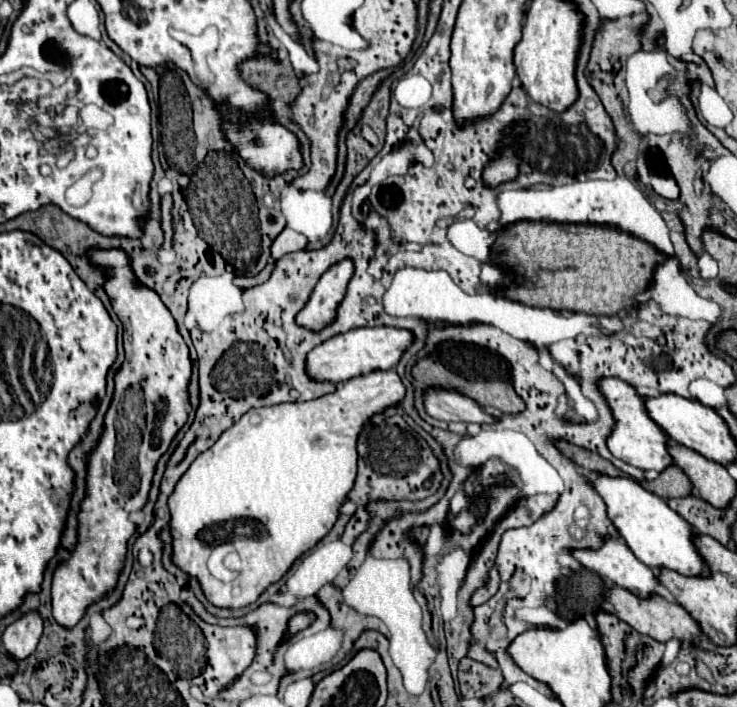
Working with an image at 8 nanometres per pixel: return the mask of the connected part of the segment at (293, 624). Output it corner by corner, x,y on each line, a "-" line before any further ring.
299,613
299,615
295,615
295,617
289,621
289,633
287,633
287,635
293,635
293,633
305,629
311,621
313,621
313,615
307,615
307,613

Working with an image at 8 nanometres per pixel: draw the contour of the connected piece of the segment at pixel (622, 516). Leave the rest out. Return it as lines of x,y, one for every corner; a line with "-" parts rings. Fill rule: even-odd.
597,473
595,479
591,479
589,483
605,501
609,521
641,563
645,563
651,569
667,567
681,575
707,575
707,567
703,565
703,559
699,557
689,539
691,533
695,533
693,527
669,509
667,499
651,491
645,491
631,477
609,477

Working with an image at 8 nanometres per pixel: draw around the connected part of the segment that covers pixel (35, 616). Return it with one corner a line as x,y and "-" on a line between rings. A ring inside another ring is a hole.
29,611
21,615
15,623
11,623
3,633
3,645
15,659
29,657
41,637
43,631
43,619
39,611

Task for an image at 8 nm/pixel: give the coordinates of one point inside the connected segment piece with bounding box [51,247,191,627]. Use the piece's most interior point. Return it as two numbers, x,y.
150,405

